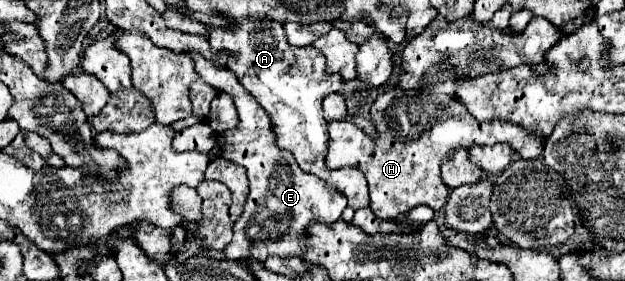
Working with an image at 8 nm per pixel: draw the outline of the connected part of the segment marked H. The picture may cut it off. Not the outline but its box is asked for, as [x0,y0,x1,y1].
[325,87,543,219]

